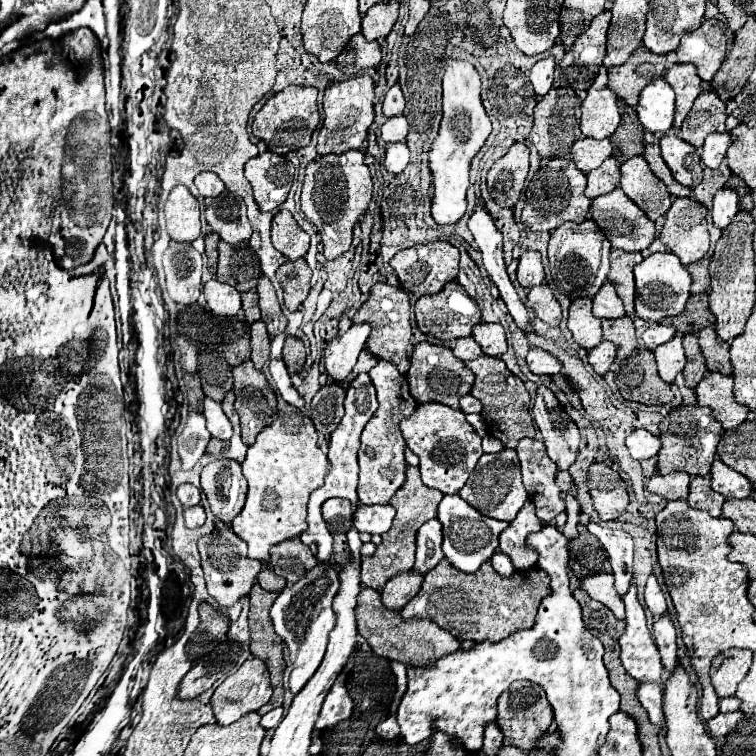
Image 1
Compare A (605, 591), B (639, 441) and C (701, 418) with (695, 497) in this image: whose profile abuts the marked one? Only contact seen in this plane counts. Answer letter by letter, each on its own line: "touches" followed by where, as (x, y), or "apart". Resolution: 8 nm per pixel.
A: apart
B: apart
C: touches (700, 476)

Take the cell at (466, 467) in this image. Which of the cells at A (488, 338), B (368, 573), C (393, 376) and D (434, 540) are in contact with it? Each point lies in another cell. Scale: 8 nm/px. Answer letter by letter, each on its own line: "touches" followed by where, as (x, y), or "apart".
A: apart
B: touches (427, 484)
C: touches (400, 427)
D: apart

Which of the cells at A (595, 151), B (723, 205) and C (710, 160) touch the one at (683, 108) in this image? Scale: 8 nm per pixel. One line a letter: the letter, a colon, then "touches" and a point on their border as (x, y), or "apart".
A: apart
B: apart
C: apart

